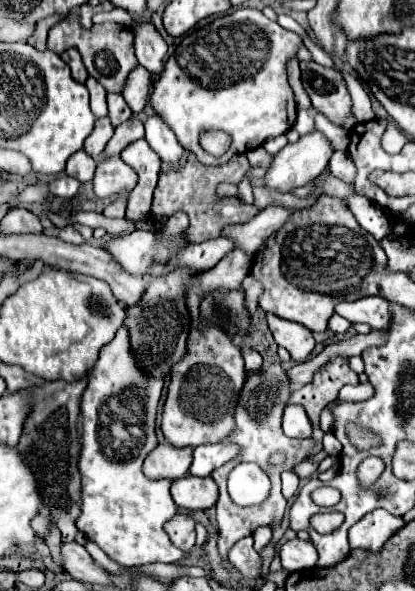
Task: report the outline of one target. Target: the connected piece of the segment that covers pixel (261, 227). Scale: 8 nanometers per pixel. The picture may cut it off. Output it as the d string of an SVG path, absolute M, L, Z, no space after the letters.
M269 207L243 225L225 227L221 231L221 235L227 237L229 241L233 241L233 245L243 249L249 257L253 257L257 251L261 251L261 247L265 245L269 235L279 231L279 227L287 221L287 217L291 217L291 213L287 213L287 209Z

